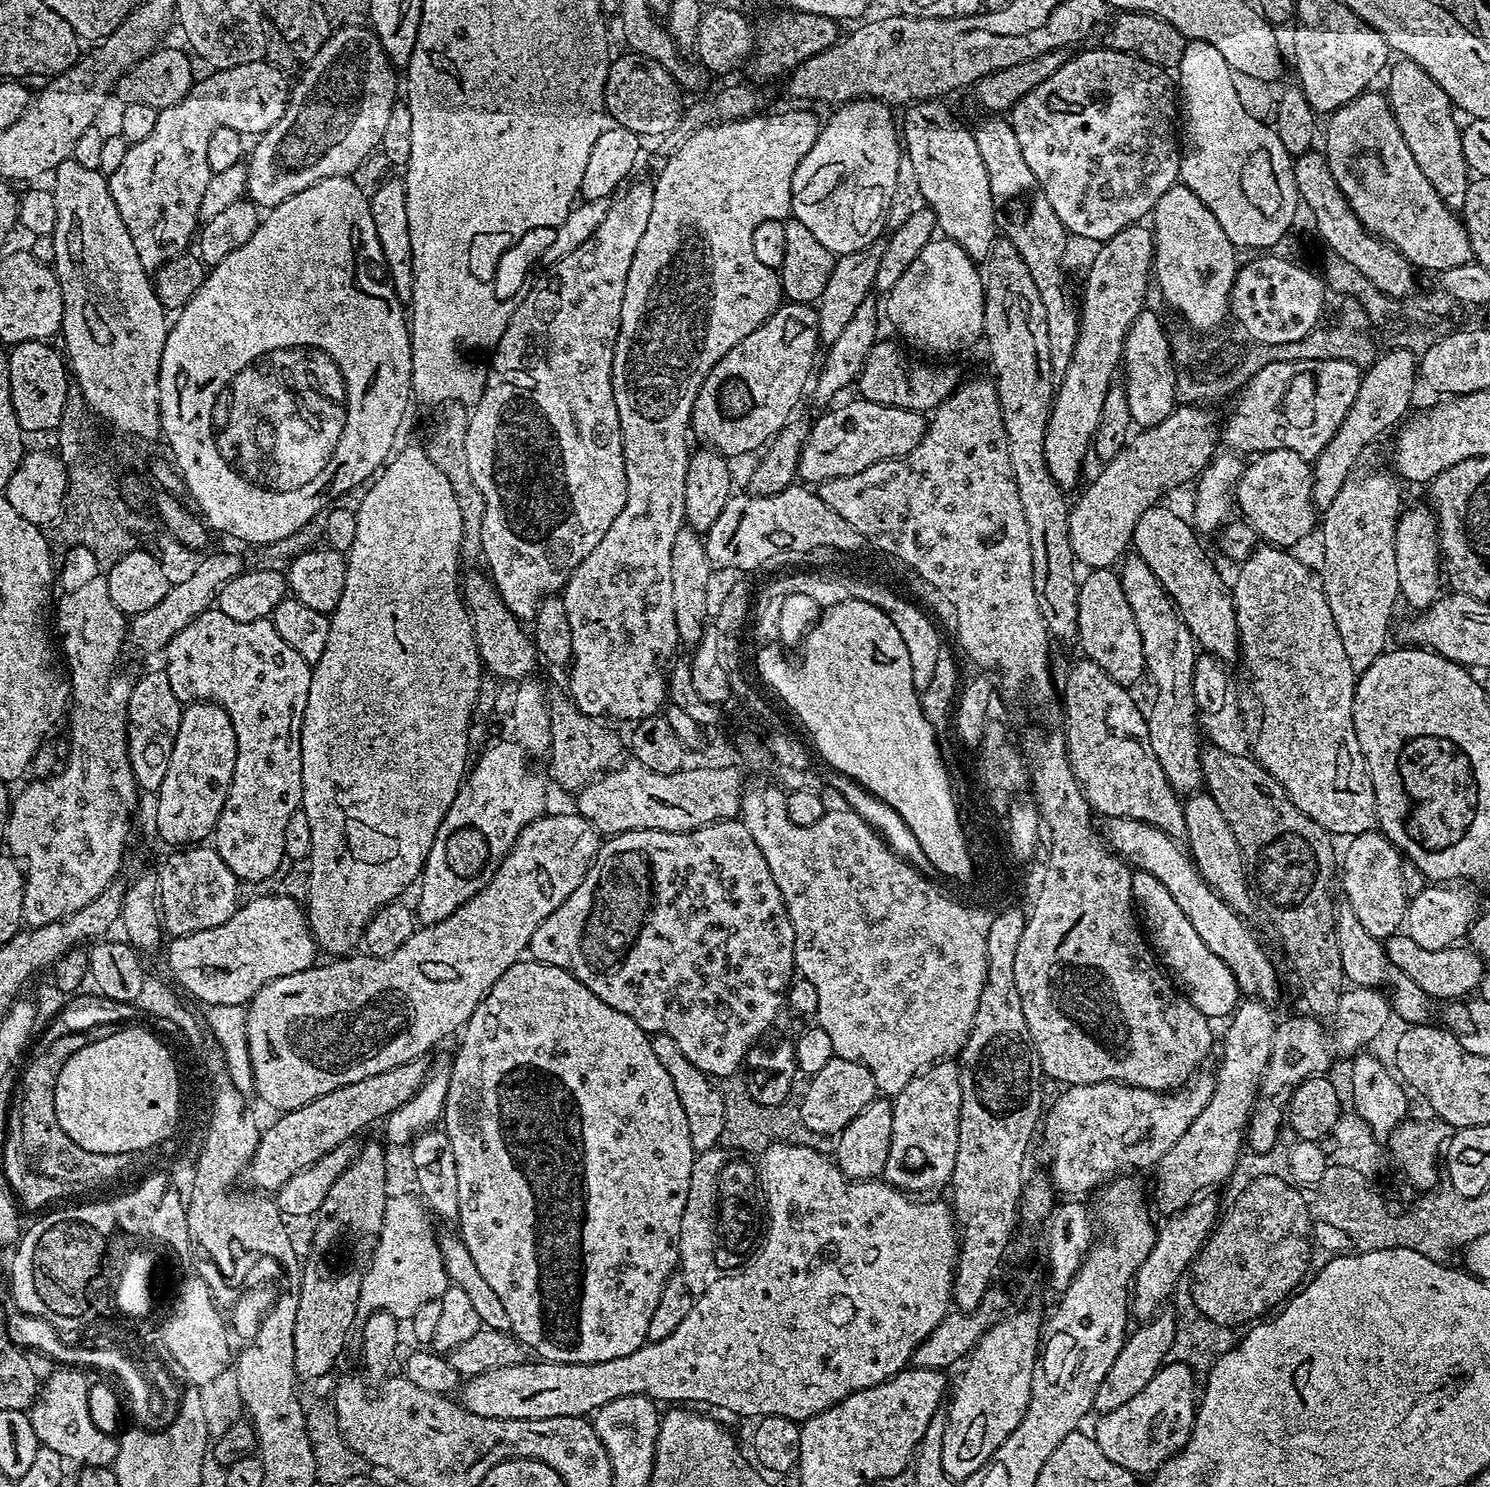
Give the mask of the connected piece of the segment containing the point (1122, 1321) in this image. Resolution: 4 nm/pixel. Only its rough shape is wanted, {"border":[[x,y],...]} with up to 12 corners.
{"border":[[1132,1174],[1095,1193],[1100,1241],[1047,1317],[1032,1428],[1054,1454],[1129,1335],[1155,1244]]}

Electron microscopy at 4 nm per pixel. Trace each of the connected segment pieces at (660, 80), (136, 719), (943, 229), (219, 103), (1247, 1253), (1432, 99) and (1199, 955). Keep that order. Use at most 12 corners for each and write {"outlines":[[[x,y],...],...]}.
{"outlines":[[[656,60],[611,61],[604,111],[635,136],[675,133],[682,89]],[[162,670],[132,685],[128,757],[137,789],[166,778],[182,701]],[[943,101],[903,112],[917,195],[982,262],[998,229],[973,131]],[[271,63],[209,71],[123,149],[108,192],[145,270],[194,239],[219,128],[282,118]],[[1258,1177],[1191,1264],[1191,1307],[1236,1330],[1305,1283],[1305,1193]],[[1412,60],[1386,95],[1418,168],[1460,212],[1472,178],[1449,95]],[[1152,873],[1132,898],[1159,963],[1203,1016],[1231,1017],[1229,969]]]}

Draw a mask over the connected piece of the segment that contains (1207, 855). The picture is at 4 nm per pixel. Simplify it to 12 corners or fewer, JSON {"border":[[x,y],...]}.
{"border":[[1183,801],[1201,878],[1241,916],[1254,894],[1218,802]]}

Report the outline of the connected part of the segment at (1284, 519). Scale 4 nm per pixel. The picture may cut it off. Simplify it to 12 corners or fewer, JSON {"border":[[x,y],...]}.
{"border":[[1259,453],[1234,498],[1265,545],[1295,549],[1318,524],[1313,465]]}

